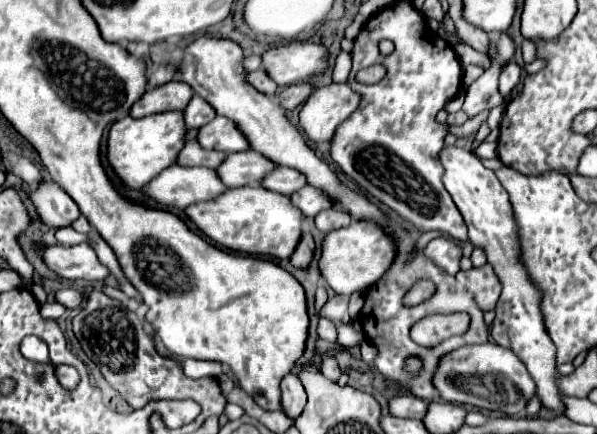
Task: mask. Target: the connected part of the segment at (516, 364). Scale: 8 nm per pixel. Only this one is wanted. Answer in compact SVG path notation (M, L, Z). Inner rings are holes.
M494 343L462 345L438 361L432 385L438 389L440 399L450 403L466 403L488 411L506 415L520 415L528 399L536 393L536 385L526 371L524 363L508 349Z

